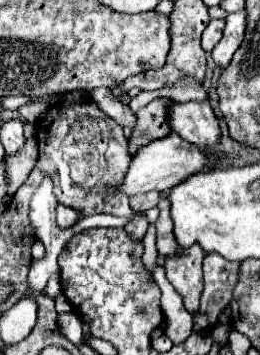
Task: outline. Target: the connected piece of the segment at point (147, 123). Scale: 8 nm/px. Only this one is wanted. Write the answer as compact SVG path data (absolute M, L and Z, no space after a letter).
M158 97L136 113L138 123L132 129L132 137L128 141L132 155L134 155L134 149L138 149L138 145L146 145L146 143L166 137L170 133L170 125L168 125L168 111L172 107L170 103L172 103L172 99Z

